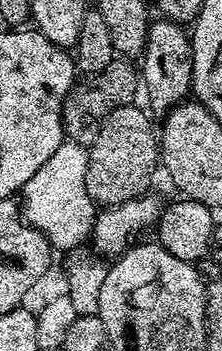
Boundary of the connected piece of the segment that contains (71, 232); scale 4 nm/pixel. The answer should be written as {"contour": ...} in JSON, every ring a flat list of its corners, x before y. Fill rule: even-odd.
{"contour":[[68,140,55,148,55,156,27,180,23,197,23,217,29,225,48,240,50,247,57,250,73,250,93,232,95,203,87,192,87,164,89,152,78,142]]}

